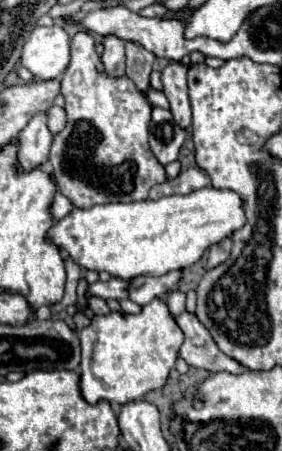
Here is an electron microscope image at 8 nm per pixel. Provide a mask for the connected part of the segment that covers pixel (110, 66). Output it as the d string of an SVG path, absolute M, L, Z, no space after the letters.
M104 38L104 52L100 56L104 70L112 78L124 76L124 40Z

